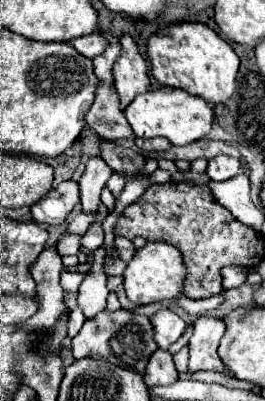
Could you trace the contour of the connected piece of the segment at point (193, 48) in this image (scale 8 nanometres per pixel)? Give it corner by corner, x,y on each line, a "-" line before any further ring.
189,21
161,29
161,33
149,37
147,57
151,61
151,73
161,85
185,89
209,103
221,103
235,91
239,57
235,55
231,45
205,23

